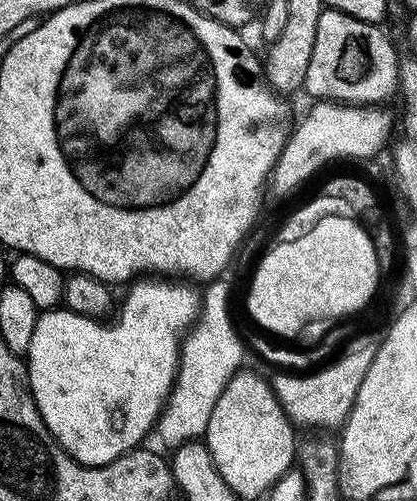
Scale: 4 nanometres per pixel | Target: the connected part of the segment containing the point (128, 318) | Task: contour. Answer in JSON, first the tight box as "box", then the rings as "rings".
{"box":[27,278,201,466],"rings":[[[165,278],[138,279],[128,285],[129,293],[122,304],[120,301],[119,315],[112,322],[92,320],[68,310],[45,310],[38,315],[27,353],[29,386],[47,430],[67,455],[90,466],[110,464],[154,431],[177,377],[183,334],[193,327],[201,311],[201,296],[193,288]]]}

